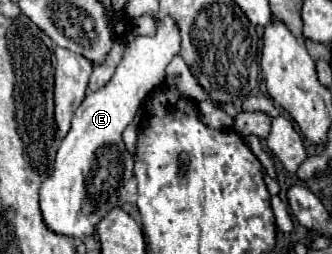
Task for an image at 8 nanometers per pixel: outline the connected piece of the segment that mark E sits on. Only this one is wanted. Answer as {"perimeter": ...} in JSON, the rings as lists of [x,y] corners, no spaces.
{"perimeter":[[[171,16],[163,18],[163,20],[155,18],[155,24],[157,24],[157,32],[153,36],[135,36],[135,40],[127,44],[125,54],[123,54],[113,78],[101,90],[87,94],[85,100],[81,102],[81,106],[75,110],[71,130],[67,132],[67,136],[63,138],[63,142],[57,150],[53,176],[49,176],[41,184],[41,190],[39,190],[43,220],[57,234],[65,234],[65,236],[71,236],[71,238],[91,236],[95,224],[111,208],[117,206],[119,188],[125,180],[125,174],[133,176],[133,158],[131,158],[131,152],[127,152],[127,148],[121,140],[121,132],[125,130],[125,126],[129,126],[133,122],[141,102],[163,82],[165,68],[173,60],[173,56],[179,54],[179,44],[181,44],[179,28],[177,28],[175,20],[171,20]]]}

